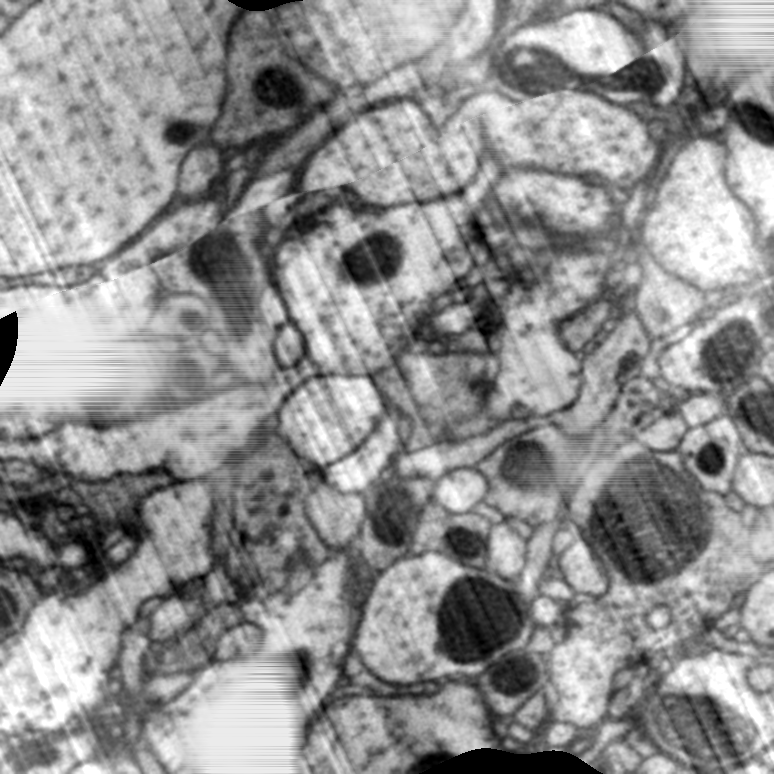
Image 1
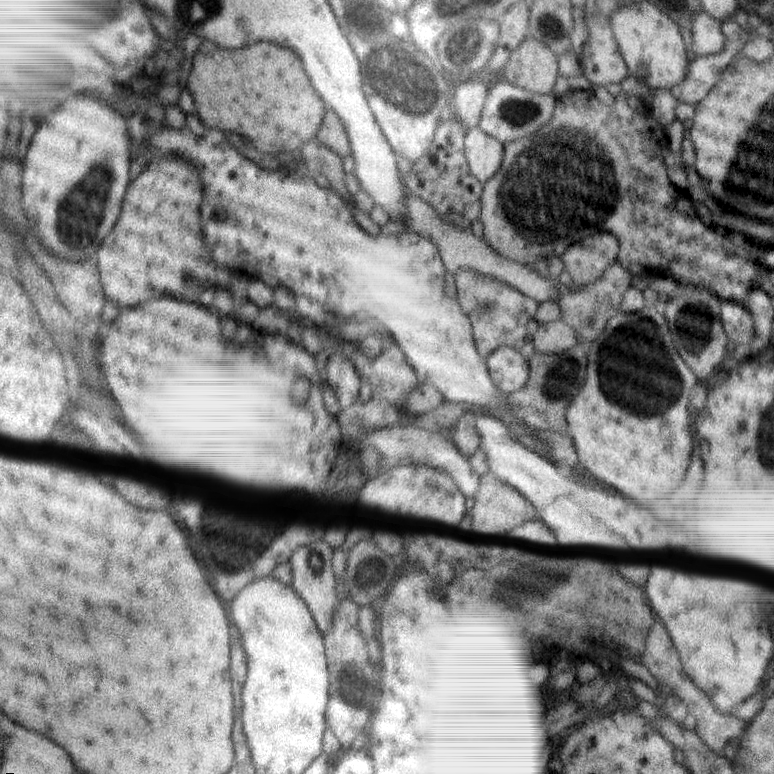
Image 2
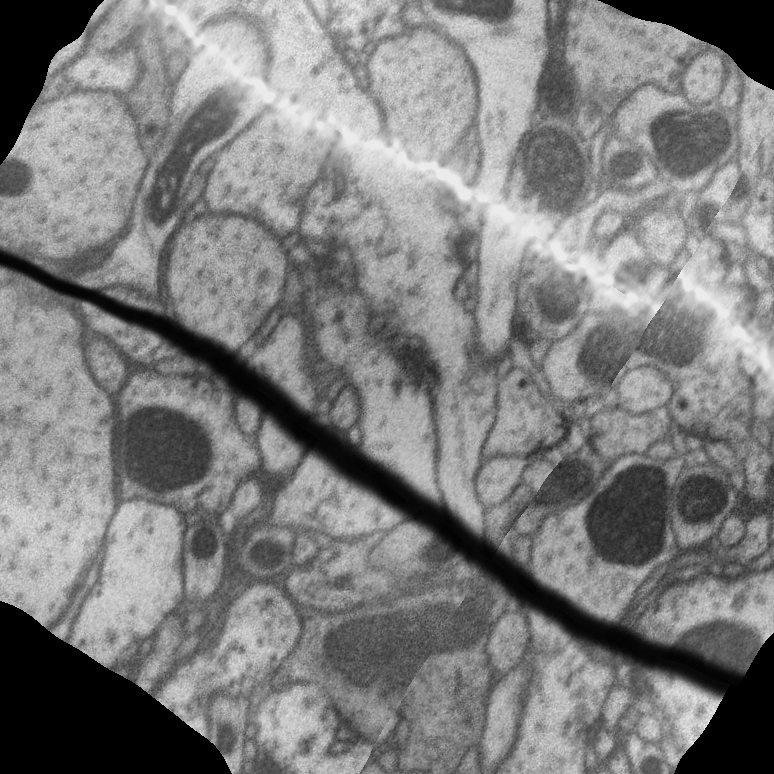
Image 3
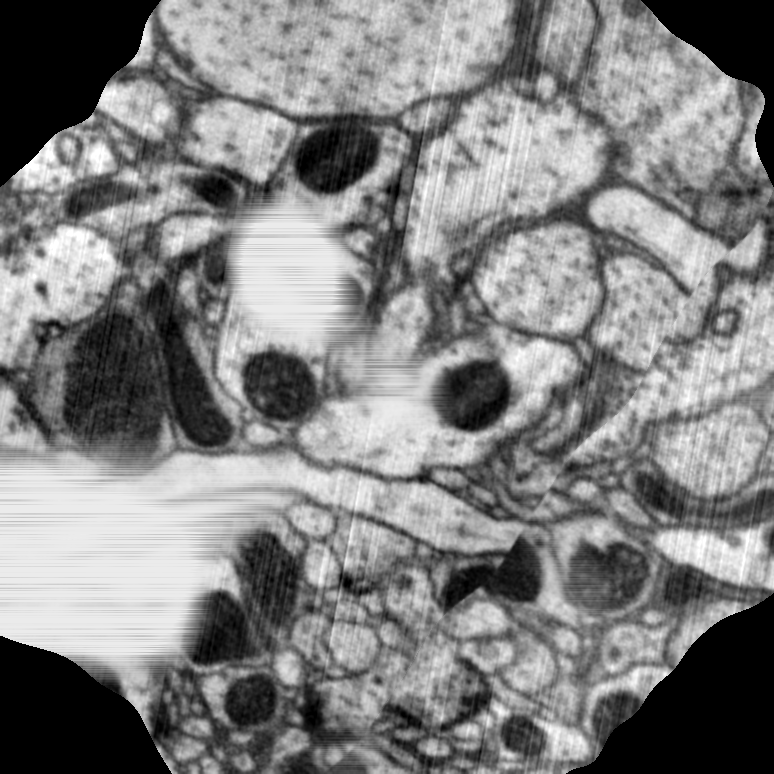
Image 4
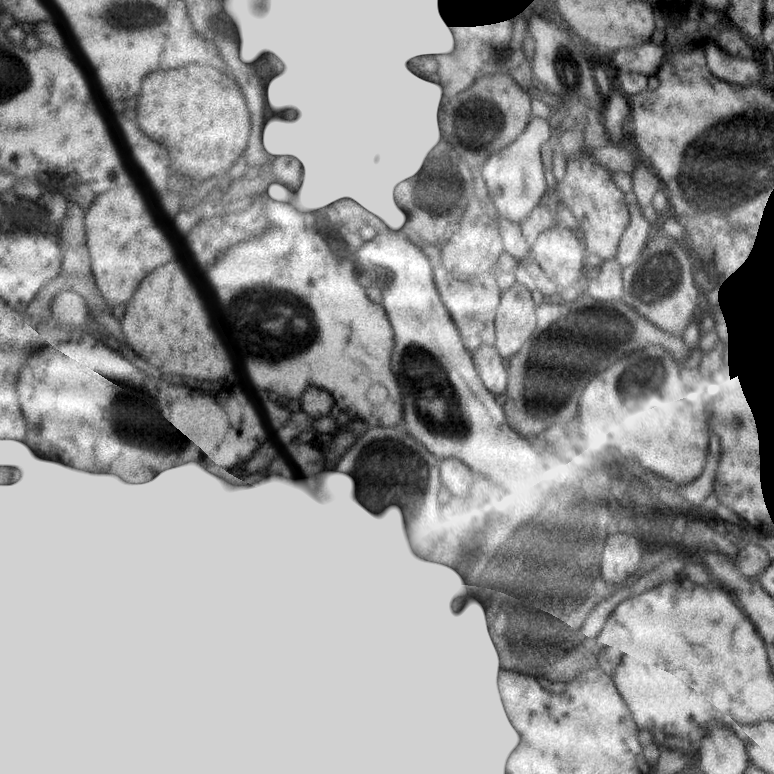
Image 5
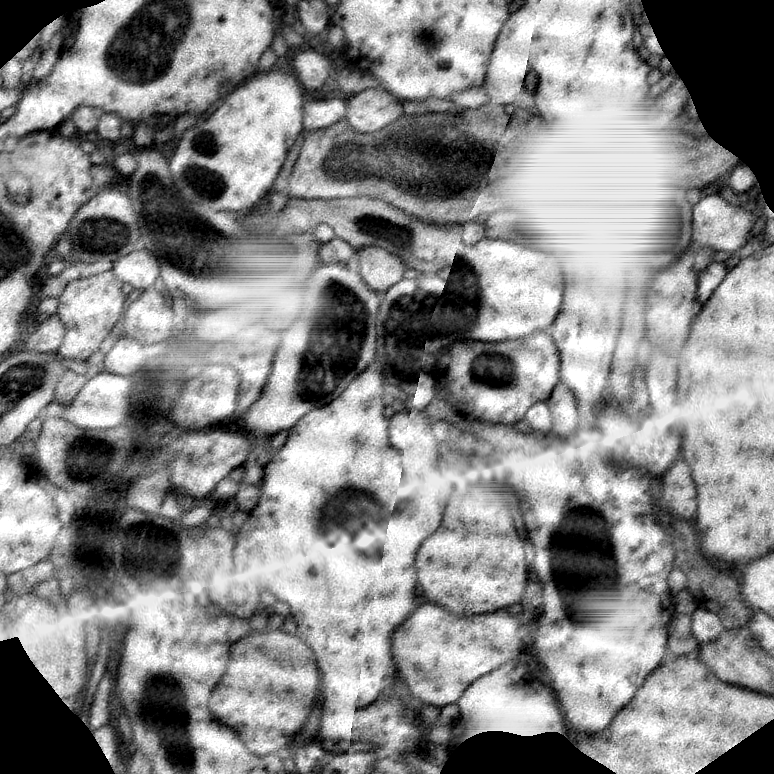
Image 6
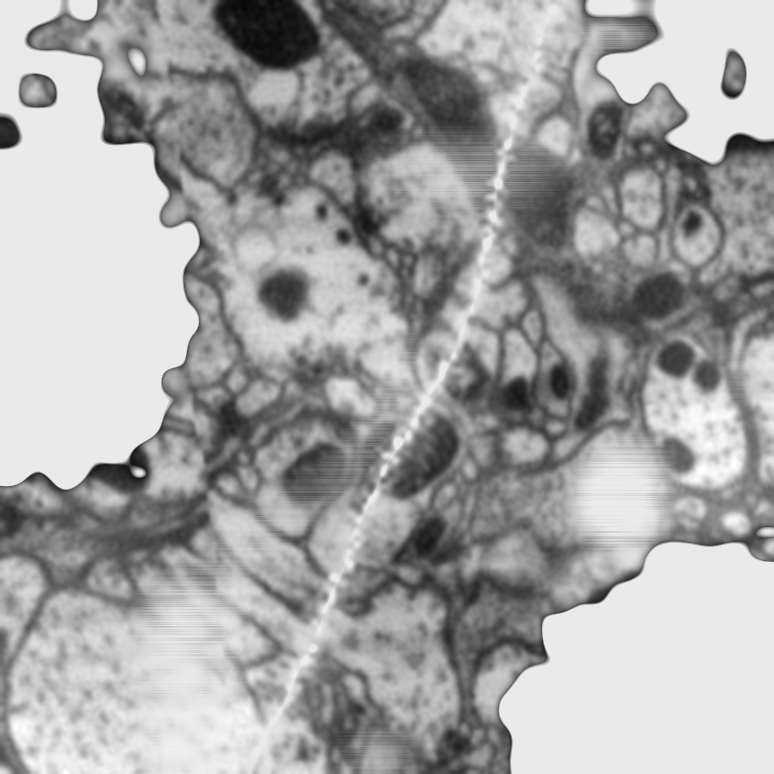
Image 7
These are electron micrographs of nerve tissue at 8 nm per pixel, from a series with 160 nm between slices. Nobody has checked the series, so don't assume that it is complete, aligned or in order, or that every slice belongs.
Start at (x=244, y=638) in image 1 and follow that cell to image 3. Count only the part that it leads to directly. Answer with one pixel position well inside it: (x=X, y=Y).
(x=508, y=642)

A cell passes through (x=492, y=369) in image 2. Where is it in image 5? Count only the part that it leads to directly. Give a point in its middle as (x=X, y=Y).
(x=492, y=366)

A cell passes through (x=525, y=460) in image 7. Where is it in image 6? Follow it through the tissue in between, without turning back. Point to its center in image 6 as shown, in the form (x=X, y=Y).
(x=380, y=268)

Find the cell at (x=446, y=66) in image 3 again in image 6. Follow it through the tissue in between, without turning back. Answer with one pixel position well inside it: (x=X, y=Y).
(x=271, y=677)

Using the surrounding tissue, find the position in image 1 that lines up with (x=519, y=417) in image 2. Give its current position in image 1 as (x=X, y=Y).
(x=413, y=513)

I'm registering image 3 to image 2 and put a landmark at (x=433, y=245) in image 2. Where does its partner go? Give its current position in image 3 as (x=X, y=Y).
(x=507, y=323)

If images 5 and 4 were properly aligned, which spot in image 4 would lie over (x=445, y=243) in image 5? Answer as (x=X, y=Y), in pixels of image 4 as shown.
(x=428, y=567)

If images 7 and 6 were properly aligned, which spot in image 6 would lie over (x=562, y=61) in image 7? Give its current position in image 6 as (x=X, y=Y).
(x=30, y=437)

